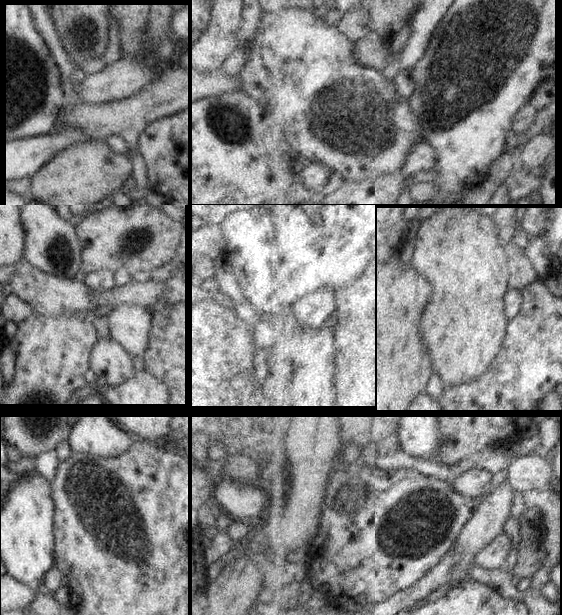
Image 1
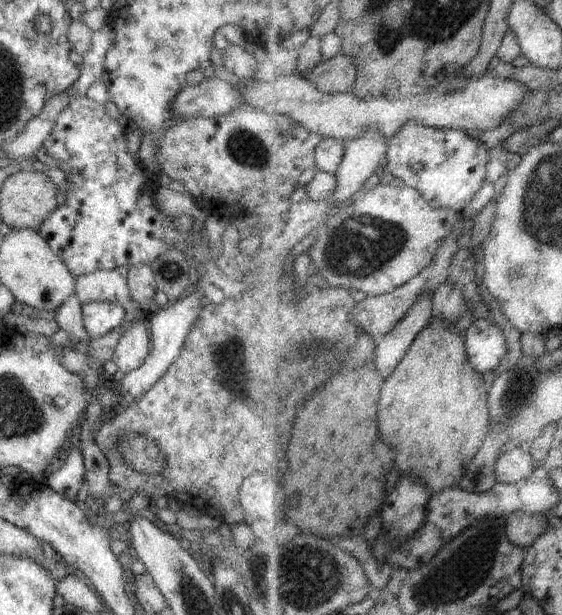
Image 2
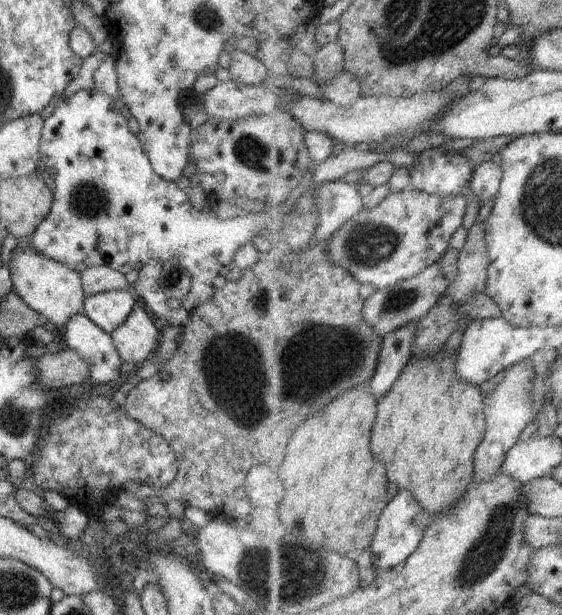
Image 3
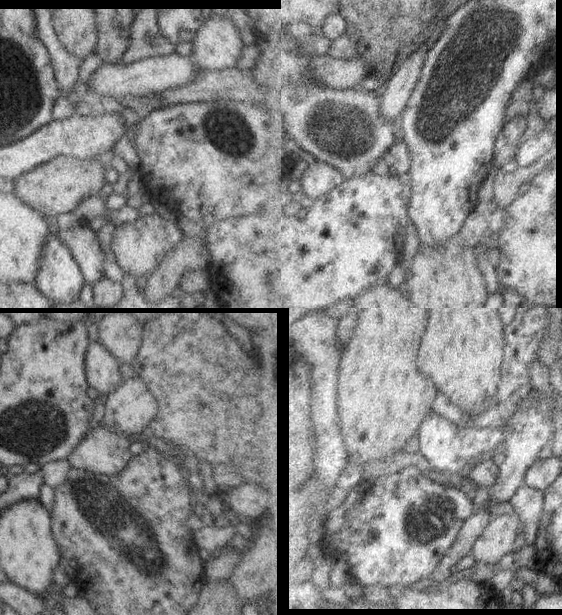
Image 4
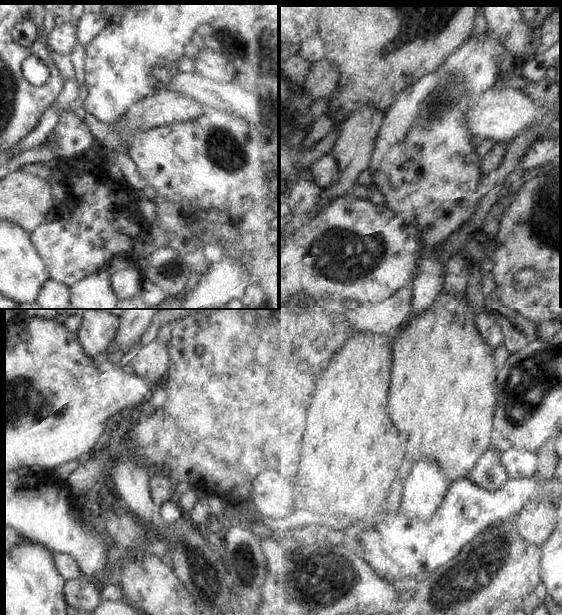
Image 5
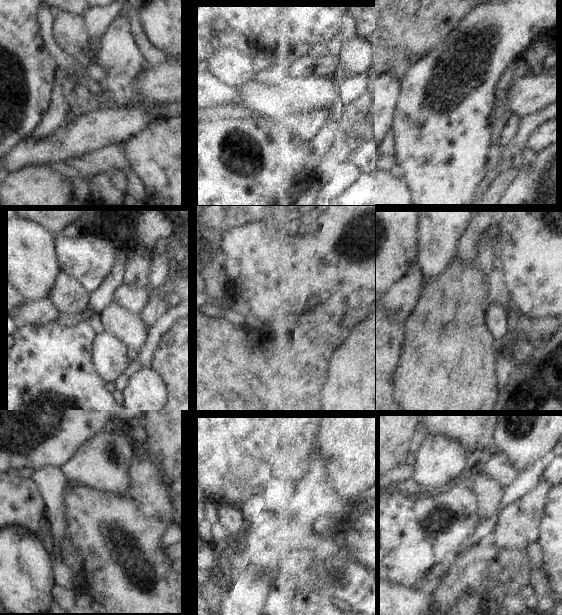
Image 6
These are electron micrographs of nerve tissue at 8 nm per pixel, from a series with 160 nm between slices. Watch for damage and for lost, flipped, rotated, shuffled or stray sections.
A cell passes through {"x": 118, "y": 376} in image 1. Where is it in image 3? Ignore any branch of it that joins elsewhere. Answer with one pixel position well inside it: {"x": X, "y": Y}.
{"x": 108, "y": 309}

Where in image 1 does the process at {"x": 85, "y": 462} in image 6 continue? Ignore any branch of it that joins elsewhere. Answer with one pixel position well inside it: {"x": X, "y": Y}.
{"x": 91, "y": 434}

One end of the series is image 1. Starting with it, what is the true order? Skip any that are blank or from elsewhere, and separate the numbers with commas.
1, 4, 6, 5, 2, 3

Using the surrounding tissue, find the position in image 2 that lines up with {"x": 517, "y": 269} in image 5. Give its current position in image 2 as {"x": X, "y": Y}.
{"x": 515, "y": 262}

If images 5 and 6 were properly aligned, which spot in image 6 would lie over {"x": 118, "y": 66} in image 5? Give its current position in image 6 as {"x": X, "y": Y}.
{"x": 126, "y": 66}

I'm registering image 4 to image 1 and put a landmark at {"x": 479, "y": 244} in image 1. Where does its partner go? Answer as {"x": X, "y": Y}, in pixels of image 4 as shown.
{"x": 465, "y": 245}

